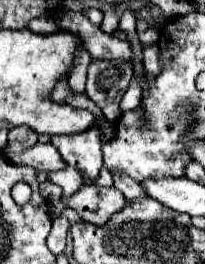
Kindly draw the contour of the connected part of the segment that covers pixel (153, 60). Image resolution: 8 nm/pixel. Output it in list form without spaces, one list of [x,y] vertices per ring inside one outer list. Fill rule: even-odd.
[[[152,44],[152,46],[142,46],[142,64],[146,68],[146,72],[150,72],[148,76],[152,78],[154,74],[158,74],[160,66],[158,66],[158,46]]]

